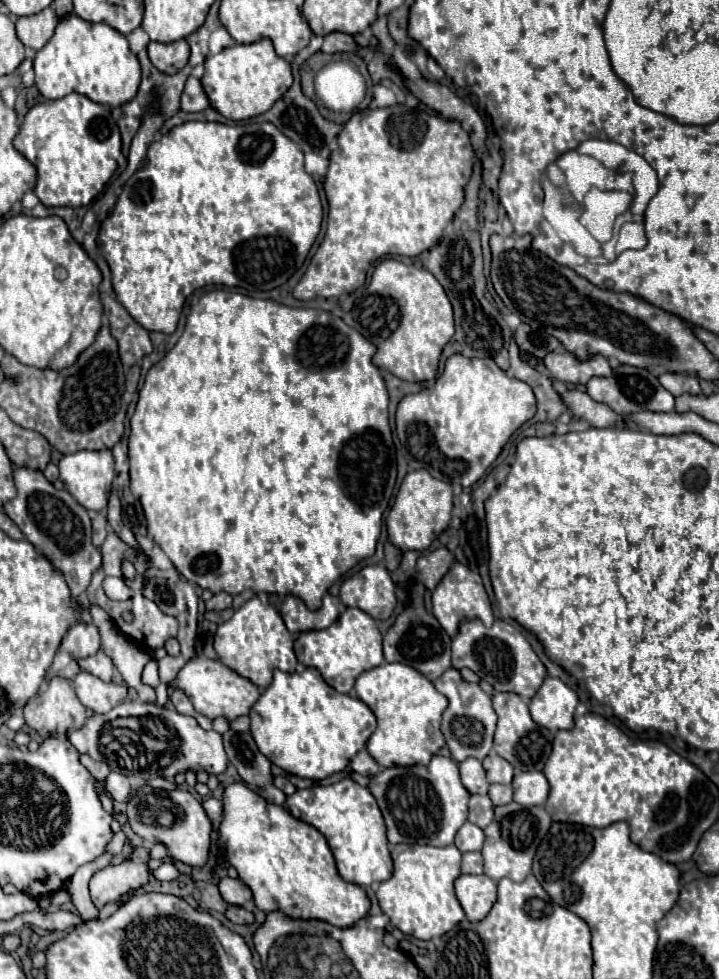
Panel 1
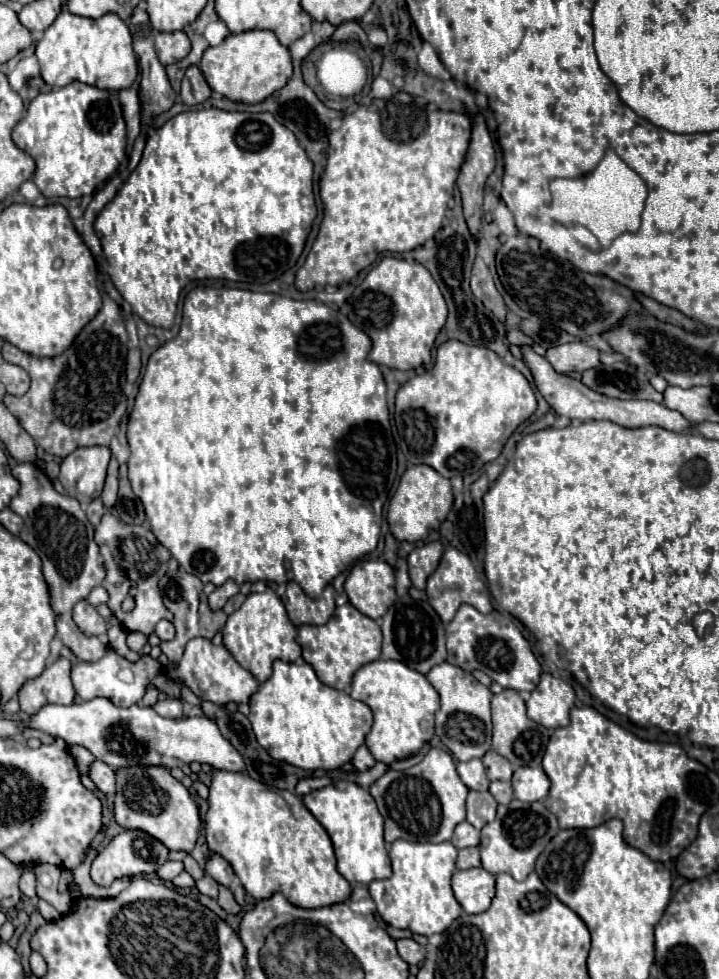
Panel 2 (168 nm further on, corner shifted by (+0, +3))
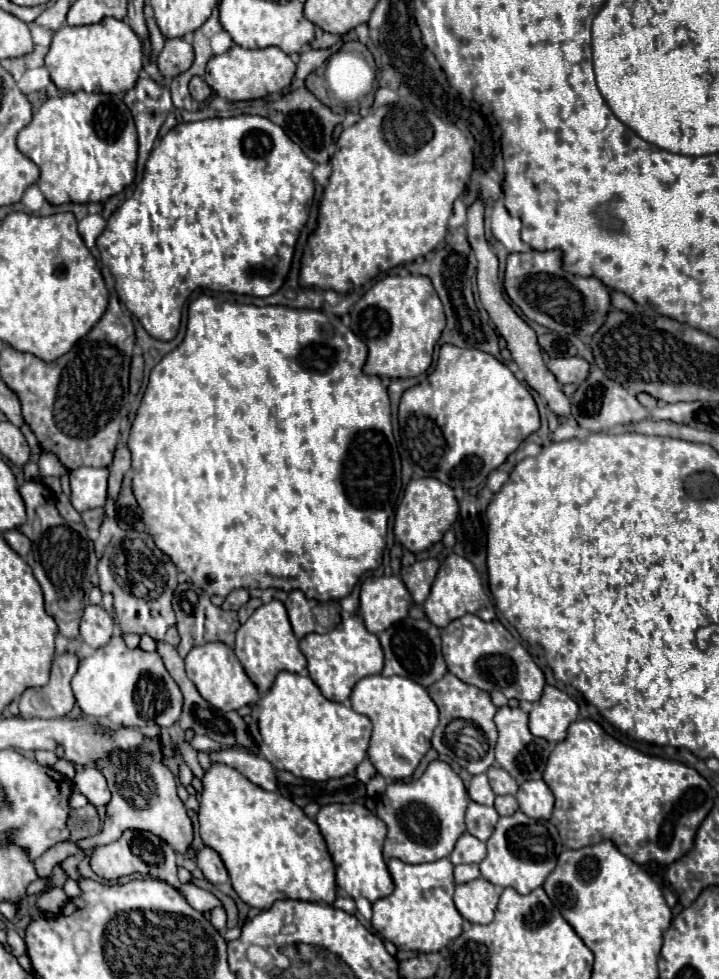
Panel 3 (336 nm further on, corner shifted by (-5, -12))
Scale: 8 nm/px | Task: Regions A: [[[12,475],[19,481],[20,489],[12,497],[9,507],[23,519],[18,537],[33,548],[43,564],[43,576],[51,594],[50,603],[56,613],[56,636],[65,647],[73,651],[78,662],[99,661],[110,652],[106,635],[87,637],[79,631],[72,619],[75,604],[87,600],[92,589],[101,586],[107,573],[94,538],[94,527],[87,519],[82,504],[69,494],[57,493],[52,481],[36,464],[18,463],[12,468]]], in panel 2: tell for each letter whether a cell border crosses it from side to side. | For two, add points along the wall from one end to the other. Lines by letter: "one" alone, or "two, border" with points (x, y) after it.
A: one

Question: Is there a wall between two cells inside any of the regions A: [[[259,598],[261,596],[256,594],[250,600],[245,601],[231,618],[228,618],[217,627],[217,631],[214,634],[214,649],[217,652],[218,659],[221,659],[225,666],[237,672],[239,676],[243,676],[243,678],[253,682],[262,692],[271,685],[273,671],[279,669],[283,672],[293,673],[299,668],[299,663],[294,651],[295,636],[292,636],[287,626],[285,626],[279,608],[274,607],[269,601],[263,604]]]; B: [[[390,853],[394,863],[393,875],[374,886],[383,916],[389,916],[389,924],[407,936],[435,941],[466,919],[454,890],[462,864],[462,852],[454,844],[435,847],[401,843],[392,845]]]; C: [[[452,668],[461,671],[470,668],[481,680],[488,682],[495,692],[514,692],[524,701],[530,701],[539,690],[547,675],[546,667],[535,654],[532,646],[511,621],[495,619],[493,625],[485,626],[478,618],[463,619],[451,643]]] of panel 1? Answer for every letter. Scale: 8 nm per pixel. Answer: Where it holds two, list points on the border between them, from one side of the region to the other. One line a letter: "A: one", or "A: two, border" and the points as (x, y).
A: one
B: one
C: one

